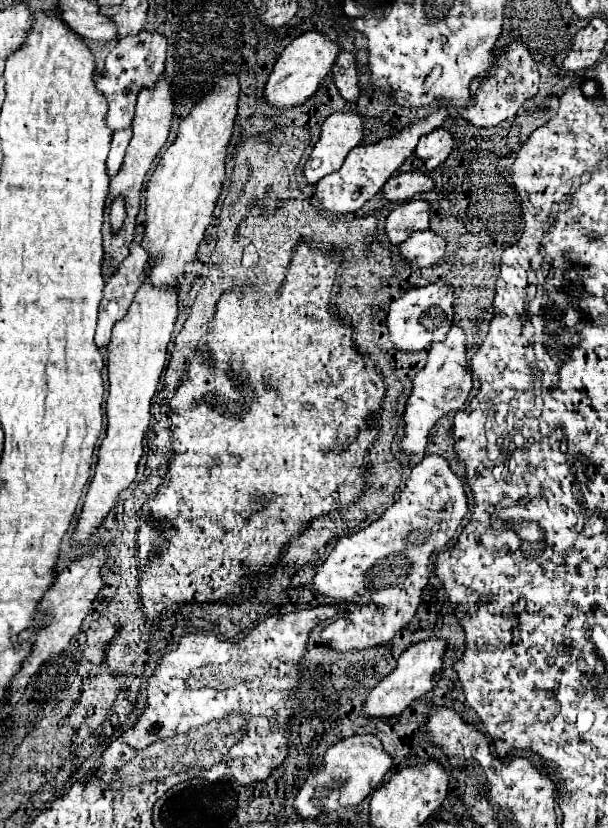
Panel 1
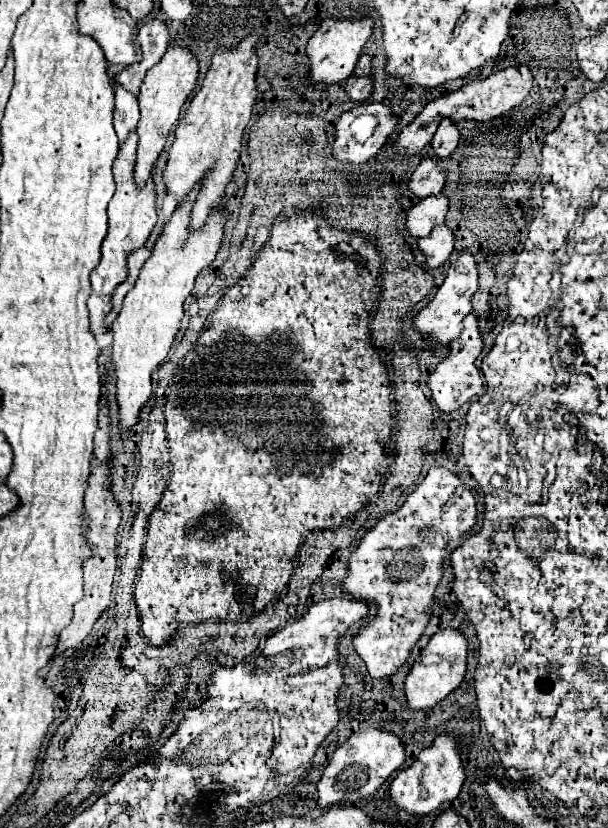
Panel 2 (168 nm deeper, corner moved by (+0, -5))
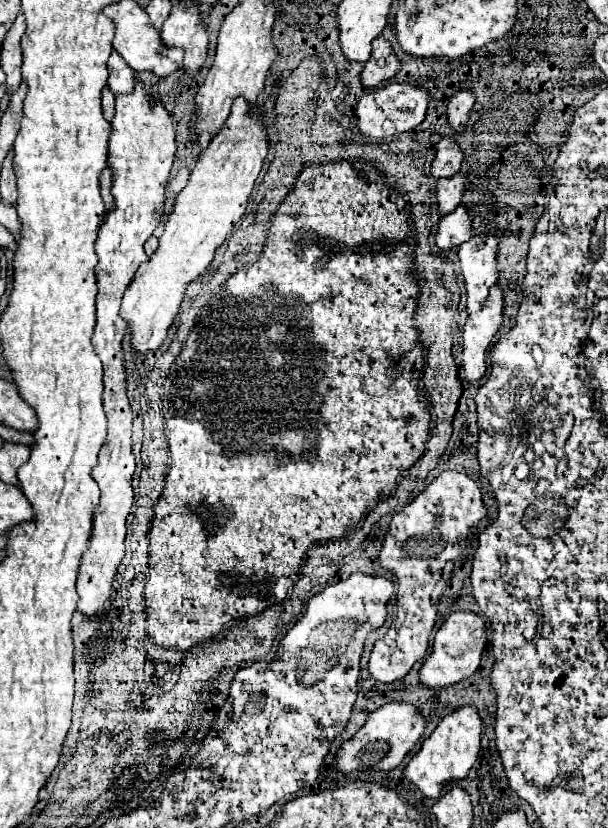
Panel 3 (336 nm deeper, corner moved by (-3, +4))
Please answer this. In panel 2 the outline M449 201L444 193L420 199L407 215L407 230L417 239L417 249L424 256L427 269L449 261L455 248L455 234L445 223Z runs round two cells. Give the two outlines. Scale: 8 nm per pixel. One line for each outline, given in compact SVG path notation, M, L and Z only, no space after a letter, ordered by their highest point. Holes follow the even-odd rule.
M444 193L420 199L407 215L407 230L415 239L430 235L435 226L445 223L449 201Z
M446 223L435 226L430 235L417 239L417 249L424 256L427 269L441 267L449 261L455 248L455 234Z

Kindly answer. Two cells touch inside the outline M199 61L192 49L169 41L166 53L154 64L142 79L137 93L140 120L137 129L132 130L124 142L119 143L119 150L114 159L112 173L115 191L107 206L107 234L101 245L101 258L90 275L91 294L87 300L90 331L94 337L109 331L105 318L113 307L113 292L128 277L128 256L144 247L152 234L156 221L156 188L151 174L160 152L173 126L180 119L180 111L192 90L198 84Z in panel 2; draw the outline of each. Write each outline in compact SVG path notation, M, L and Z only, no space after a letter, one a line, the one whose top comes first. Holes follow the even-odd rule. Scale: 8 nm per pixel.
M174 39L169 41L166 53L154 64L142 79L139 93L137 93L140 120L137 124L139 140L137 142L137 160L135 165L136 185L143 187L146 185L148 177L153 172L153 167L157 162L160 152L163 151L166 139L173 126L180 119L180 111L187 98L191 96L192 90L198 84L199 61L192 49L177 44Z
M137 129L132 130L124 142L119 143L119 150L114 159L112 173L115 182L115 191L107 206L107 234L101 245L101 258L90 275L91 294L87 300L89 311L90 331L94 337L109 331L105 318L113 307L113 292L119 284L123 284L128 277L128 256L132 252L144 247L152 234L156 221L156 188L153 176L149 176L146 185L136 185L135 165L137 160Z

